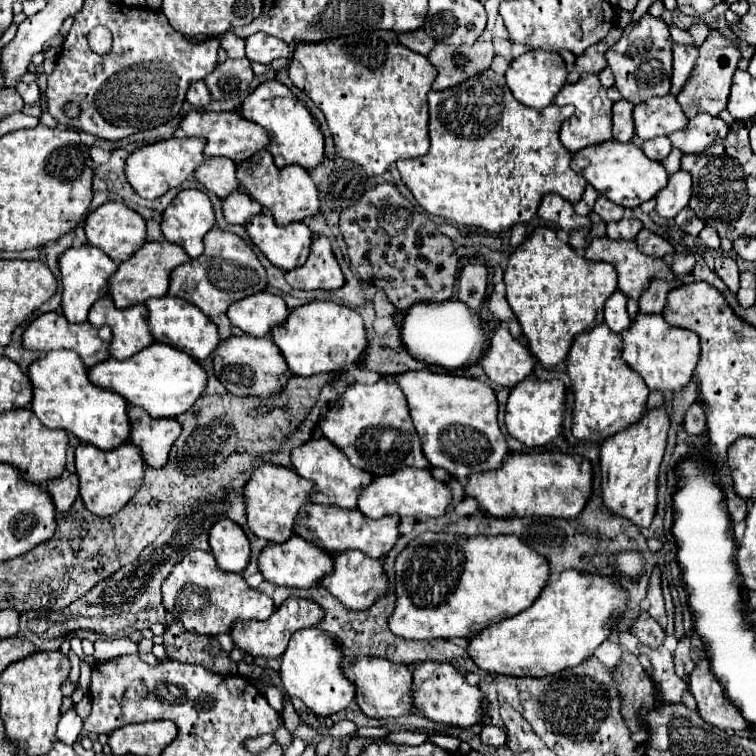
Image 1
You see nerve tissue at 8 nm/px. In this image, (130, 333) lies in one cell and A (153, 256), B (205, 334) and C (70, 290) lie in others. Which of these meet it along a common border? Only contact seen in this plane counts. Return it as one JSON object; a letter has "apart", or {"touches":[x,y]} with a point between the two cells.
{"A":{"touches":[123,308]},"B":{"touches":[148,323]},"C":{"touches":[92,305]}}

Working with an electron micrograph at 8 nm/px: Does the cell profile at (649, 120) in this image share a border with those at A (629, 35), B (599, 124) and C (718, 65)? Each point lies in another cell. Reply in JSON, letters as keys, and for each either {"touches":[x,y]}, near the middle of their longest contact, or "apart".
{"A":{"touches":[651,97]},"B":"apart","C":{"touches":[681,108]}}

